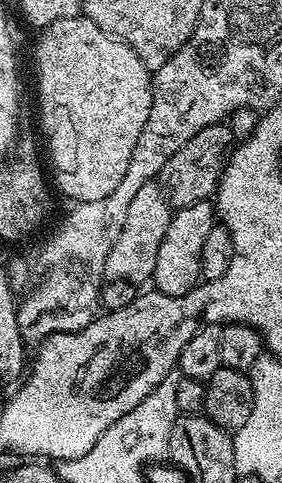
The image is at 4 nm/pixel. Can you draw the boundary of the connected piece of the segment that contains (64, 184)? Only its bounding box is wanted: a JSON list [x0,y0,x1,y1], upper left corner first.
[33,17,153,203]

